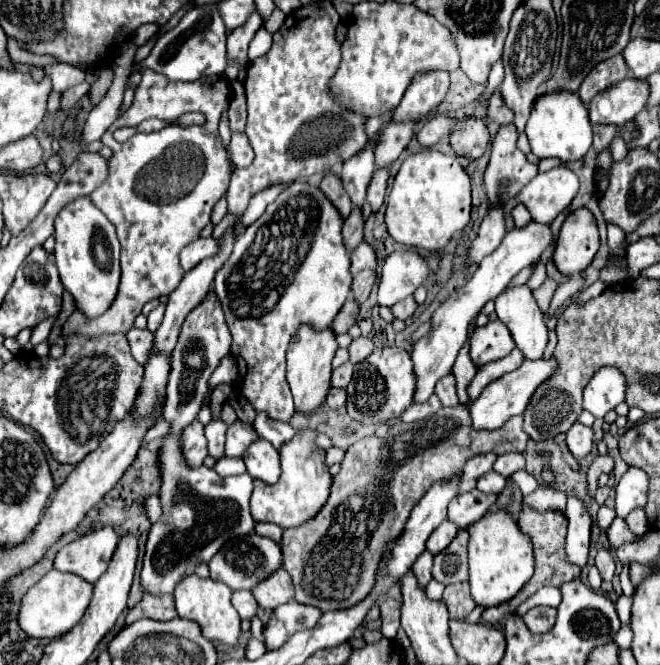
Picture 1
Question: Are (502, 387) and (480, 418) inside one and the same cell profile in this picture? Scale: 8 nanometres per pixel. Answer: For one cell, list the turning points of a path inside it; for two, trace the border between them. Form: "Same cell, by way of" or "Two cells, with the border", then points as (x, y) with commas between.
Same cell, by way of (480, 416)

